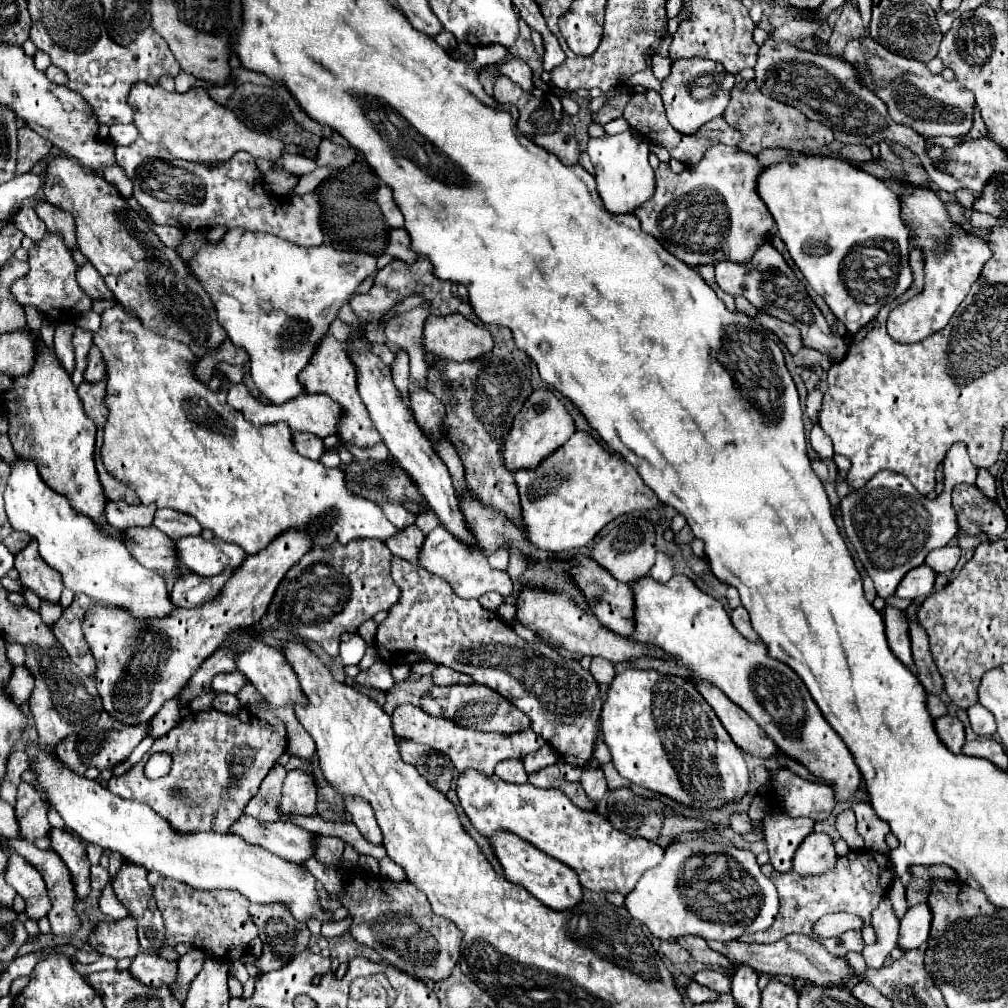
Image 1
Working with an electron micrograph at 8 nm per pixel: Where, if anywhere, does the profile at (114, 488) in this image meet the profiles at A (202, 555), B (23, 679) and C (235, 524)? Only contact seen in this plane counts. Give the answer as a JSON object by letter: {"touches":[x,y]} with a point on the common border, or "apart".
{"A":"apart","B":"apart","C":{"touches":[118,479]}}

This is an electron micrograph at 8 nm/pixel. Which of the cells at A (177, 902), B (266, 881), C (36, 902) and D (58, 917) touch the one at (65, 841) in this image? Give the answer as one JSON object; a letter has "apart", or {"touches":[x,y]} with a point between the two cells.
{"A":"apart","B":{"touches":[77,835]},"C":"apart","D":{"touches":[68,872]}}

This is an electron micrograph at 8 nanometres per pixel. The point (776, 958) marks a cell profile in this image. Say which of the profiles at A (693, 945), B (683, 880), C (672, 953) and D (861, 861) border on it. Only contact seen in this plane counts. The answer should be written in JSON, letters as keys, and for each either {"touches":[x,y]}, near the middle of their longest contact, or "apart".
{"A":{"touches":[720,953]},"B":{"touches":[723,941]},"C":"apart","D":{"touches":[779,939]}}

